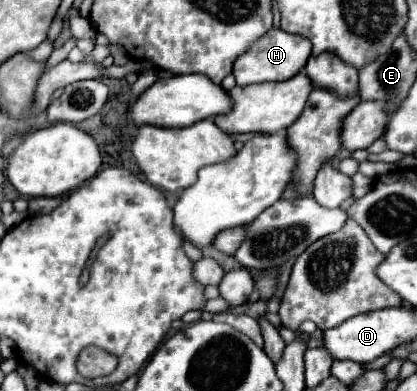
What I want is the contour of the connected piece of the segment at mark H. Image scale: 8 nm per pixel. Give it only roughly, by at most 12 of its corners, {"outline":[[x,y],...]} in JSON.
{"outline":[[272,27],[236,61],[236,85],[284,81],[312,43]]}

